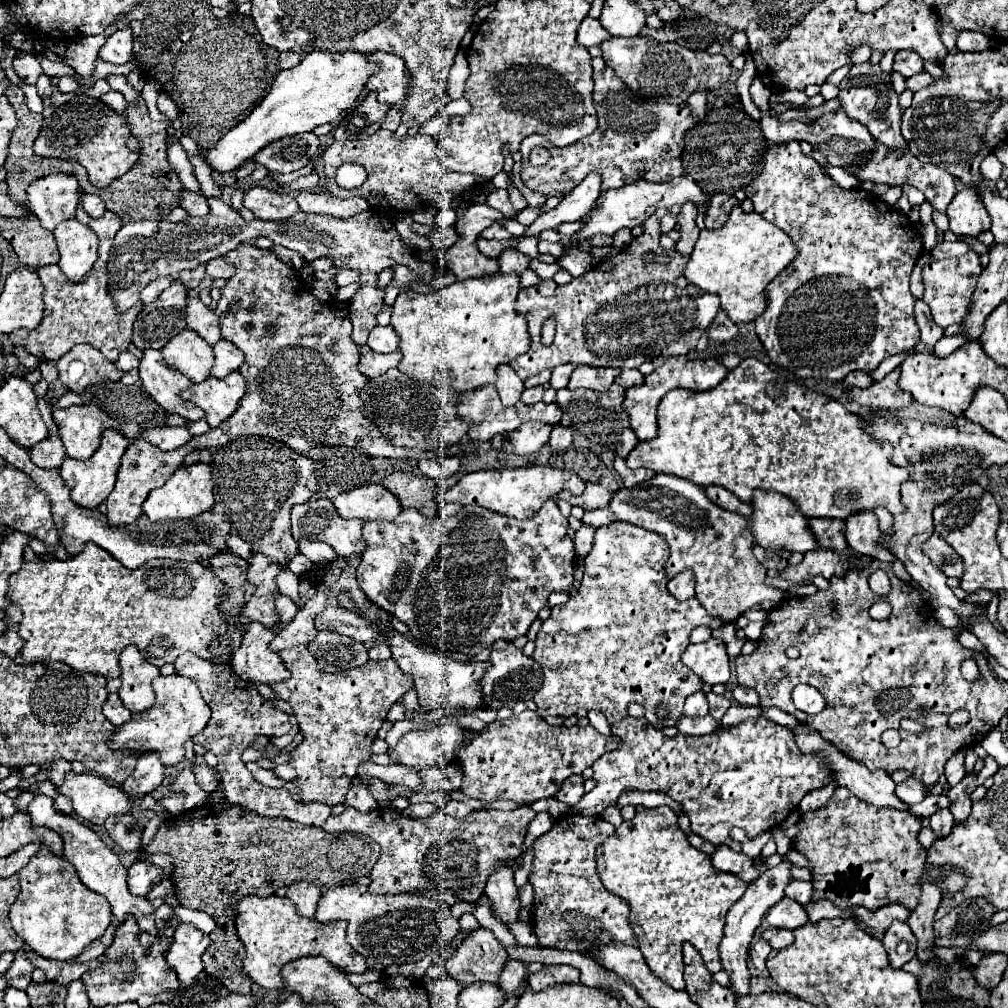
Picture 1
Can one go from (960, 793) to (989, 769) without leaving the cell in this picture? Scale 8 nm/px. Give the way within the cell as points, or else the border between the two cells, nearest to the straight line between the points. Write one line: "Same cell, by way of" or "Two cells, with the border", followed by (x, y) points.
Two cells, with the border (972, 793), (969, 792), (969, 786), (977, 780), (977, 777), (979, 776), (978, 773)

